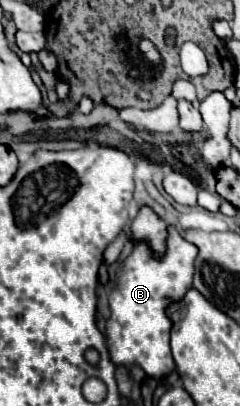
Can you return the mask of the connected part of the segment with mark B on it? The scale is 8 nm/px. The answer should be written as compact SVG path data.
M168 226L166 252L162 258L154 258L146 242L136 242L130 256L120 262L116 286L108 294L110 318L106 322L106 348L114 366L132 368L138 364L150 378L168 376L176 368L170 352L172 320L166 310L170 304L180 302L192 288L196 256L198 248L184 240L178 228Z

